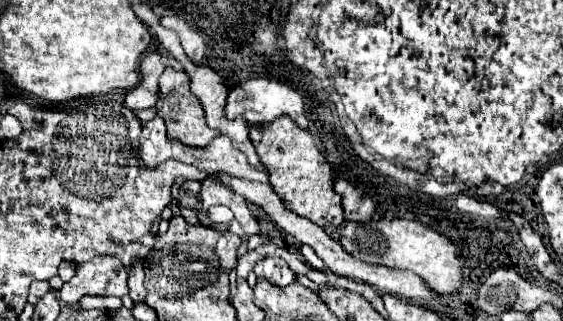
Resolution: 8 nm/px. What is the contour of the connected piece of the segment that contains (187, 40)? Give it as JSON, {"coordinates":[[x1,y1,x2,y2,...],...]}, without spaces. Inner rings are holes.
{"coordinates":[[164,16,160,22,162,22,162,26,172,28,172,30,178,32,182,48,188,54,190,60,194,60,194,62,202,62,204,60,204,56,206,56,206,44,204,44,202,36,190,24,186,24,178,16]]}

